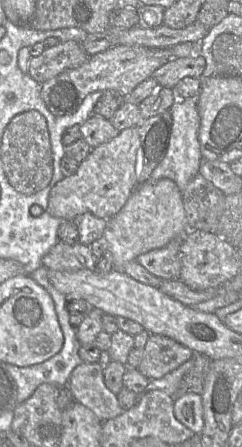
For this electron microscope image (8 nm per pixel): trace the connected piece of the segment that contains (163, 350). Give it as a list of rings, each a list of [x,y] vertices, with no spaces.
[[[151,334],[137,369],[149,380],[160,379],[192,358],[193,355],[194,352],[191,349],[171,338]]]

